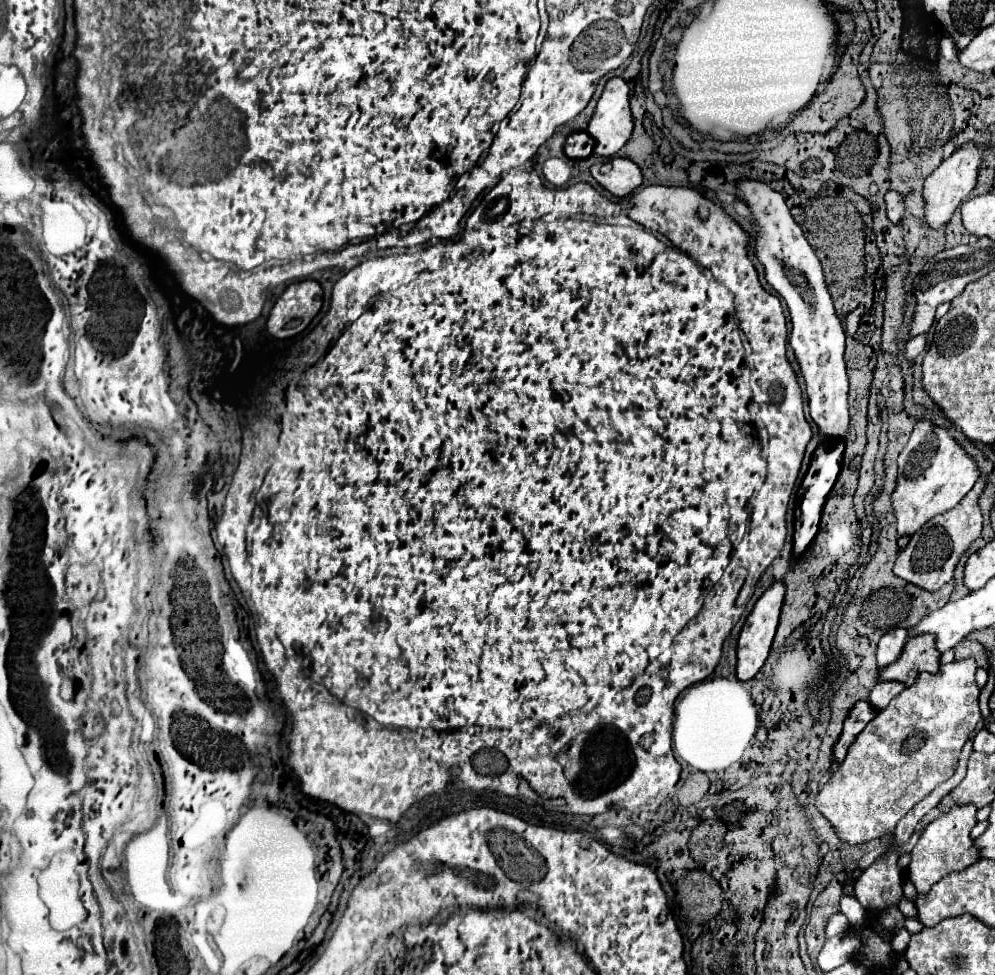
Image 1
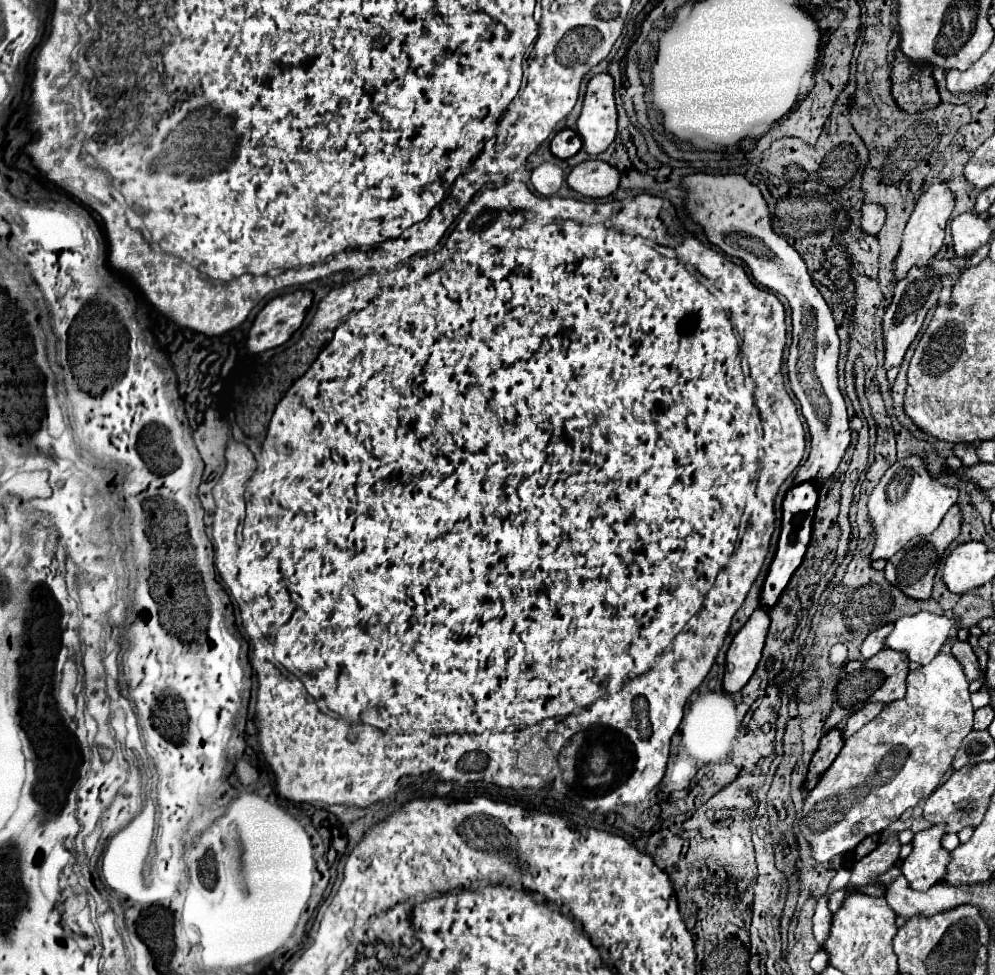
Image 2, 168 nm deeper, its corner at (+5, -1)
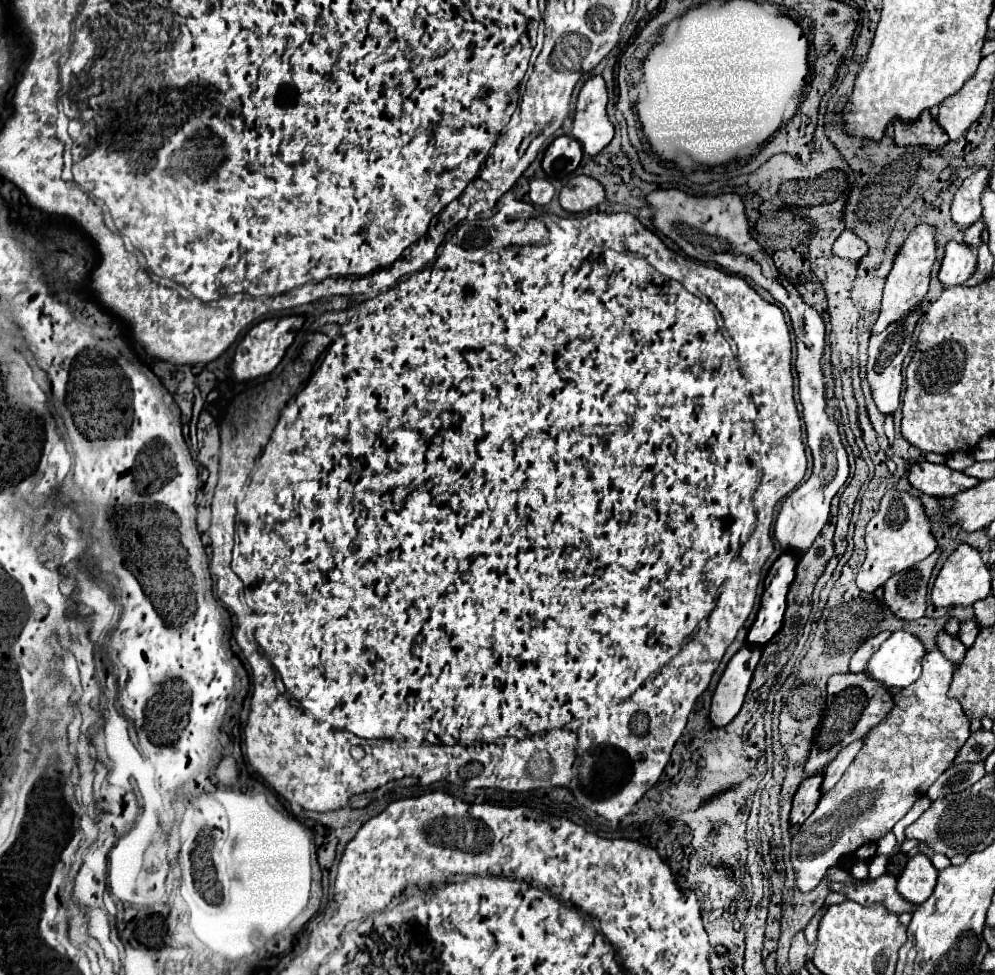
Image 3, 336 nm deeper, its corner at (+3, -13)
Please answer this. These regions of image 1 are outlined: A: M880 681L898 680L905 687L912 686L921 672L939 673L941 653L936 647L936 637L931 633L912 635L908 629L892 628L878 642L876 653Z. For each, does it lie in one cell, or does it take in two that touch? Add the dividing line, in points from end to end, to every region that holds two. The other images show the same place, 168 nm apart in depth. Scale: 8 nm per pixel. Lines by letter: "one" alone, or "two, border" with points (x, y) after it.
A: two, border (912, 635), (906, 641), (901, 654), (894, 662), (879, 669)

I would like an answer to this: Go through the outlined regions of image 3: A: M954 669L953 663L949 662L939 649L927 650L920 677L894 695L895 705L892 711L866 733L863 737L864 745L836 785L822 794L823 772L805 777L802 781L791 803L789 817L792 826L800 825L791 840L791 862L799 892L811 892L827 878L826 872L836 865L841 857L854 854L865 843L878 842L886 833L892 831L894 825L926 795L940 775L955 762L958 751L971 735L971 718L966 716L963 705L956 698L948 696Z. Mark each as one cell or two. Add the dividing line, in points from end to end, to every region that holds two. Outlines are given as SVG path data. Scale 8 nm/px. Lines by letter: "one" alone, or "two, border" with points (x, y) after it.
A: two, border (822, 794), (815, 808), (801, 825)

